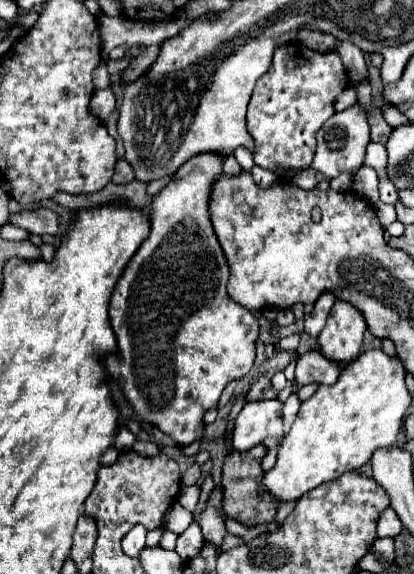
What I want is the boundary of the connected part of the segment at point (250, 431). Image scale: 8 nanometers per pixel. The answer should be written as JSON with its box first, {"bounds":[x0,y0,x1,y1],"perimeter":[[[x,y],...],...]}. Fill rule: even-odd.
{"bounds":[233,399,283,453],"perimeter":[[[277,399],[265,401],[247,401],[235,419],[233,443],[235,449],[245,453],[257,445],[263,437],[283,437],[283,421],[281,421],[283,403]]]}

